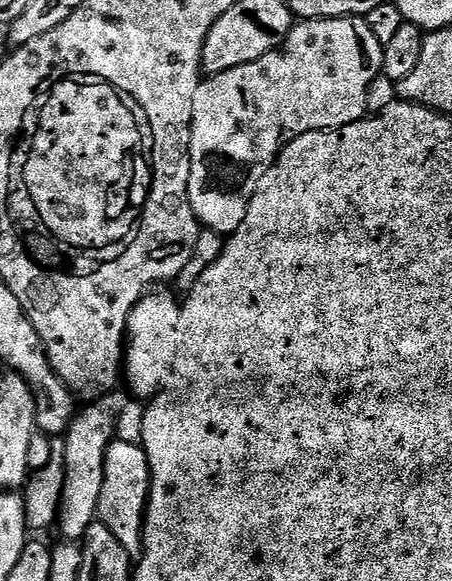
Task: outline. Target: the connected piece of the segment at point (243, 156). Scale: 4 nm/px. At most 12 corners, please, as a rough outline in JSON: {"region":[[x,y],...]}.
{"region":[[311,18],[198,83],[188,196],[229,236],[289,142],[367,117],[382,45]]}

